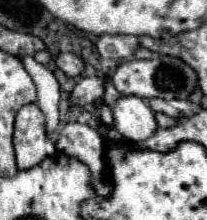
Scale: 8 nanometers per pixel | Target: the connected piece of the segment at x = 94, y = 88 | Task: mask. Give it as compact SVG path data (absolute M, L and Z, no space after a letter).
M87 76L83 78L71 94L71 104L75 106L83 106L89 102L97 102L105 92L105 80L99 76Z

